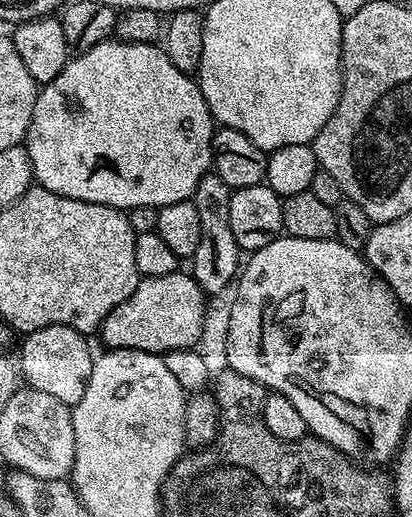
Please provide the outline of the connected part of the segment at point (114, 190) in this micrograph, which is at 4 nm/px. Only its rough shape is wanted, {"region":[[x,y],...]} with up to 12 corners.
{"region":[[109,38],[37,91],[33,181],[121,210],[212,168],[199,83]]}

